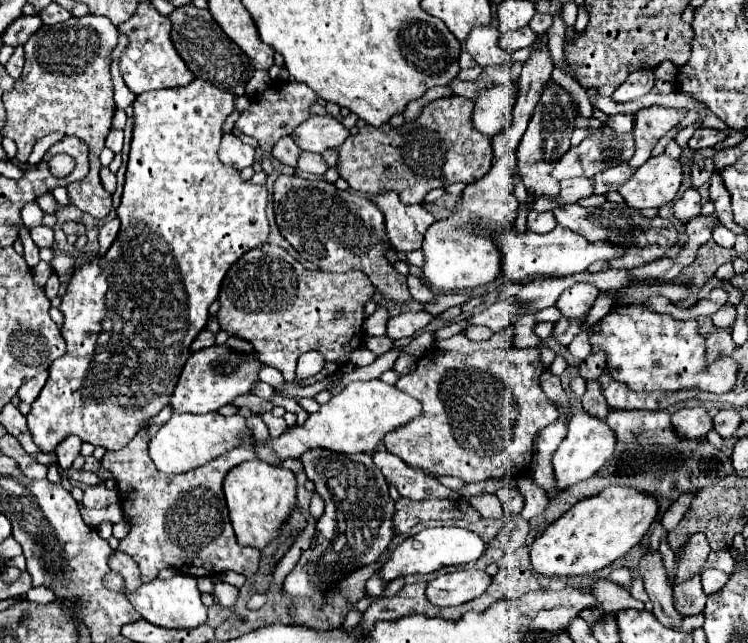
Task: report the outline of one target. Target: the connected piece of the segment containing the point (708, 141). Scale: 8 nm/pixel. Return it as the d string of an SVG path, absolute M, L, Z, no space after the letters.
M701 127L693 133L693 137L689 139L689 149L697 151L701 147L715 147L719 141L723 141L727 137L725 131L719 131L719 129L707 129L707 127Z

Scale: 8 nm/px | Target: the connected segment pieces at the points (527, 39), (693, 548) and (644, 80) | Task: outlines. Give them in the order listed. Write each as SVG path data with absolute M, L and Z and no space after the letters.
M521 27L517 31L511 31L499 37L499 45L509 53L523 47L531 47L535 41L537 41L537 35L531 31L531 27Z
M693 535L689 543L681 549L681 559L679 559L679 571L677 571L677 581L687 581L693 575L703 571L703 563L709 555L709 543L705 543L705 535Z
M641 69L641 71L633 71L625 83L621 83L621 87L613 93L613 99L623 103L623 101L631 101L637 99L645 93L649 93L655 85L655 75L651 69Z

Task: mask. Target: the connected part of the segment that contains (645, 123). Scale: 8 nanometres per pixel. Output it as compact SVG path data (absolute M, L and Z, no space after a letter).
M647 107L637 113L633 137L635 137L635 155L631 157L631 167L641 167L649 157L655 143L671 129L679 127L681 119L687 117L689 109L669 109L669 107Z

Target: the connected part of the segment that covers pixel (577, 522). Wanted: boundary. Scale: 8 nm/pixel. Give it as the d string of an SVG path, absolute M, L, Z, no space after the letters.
M609 487L599 495L579 501L565 515L553 521L541 537L535 539L529 559L535 573L545 577L593 575L623 557L649 531L657 515L657 501L645 493L625 487Z

